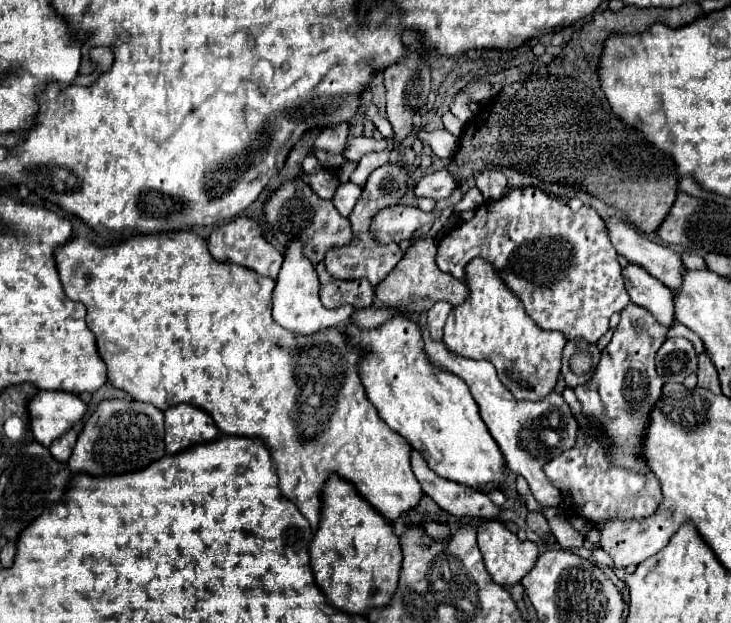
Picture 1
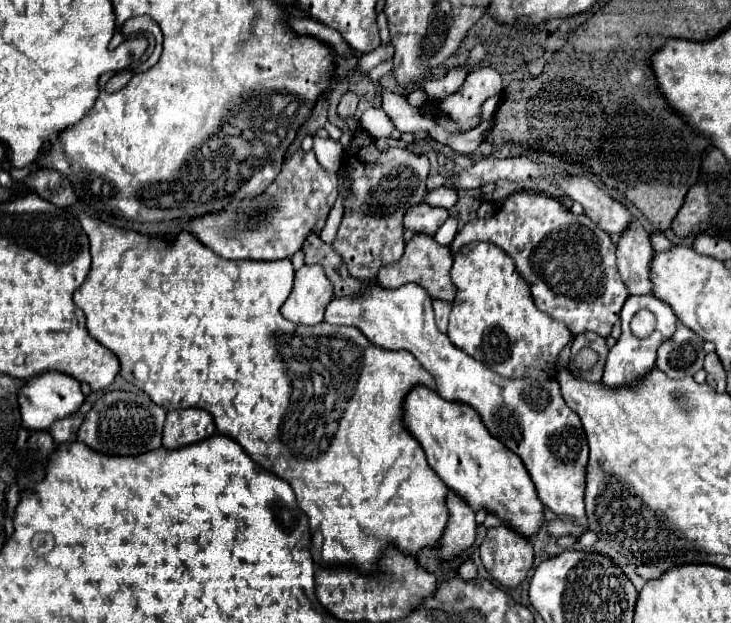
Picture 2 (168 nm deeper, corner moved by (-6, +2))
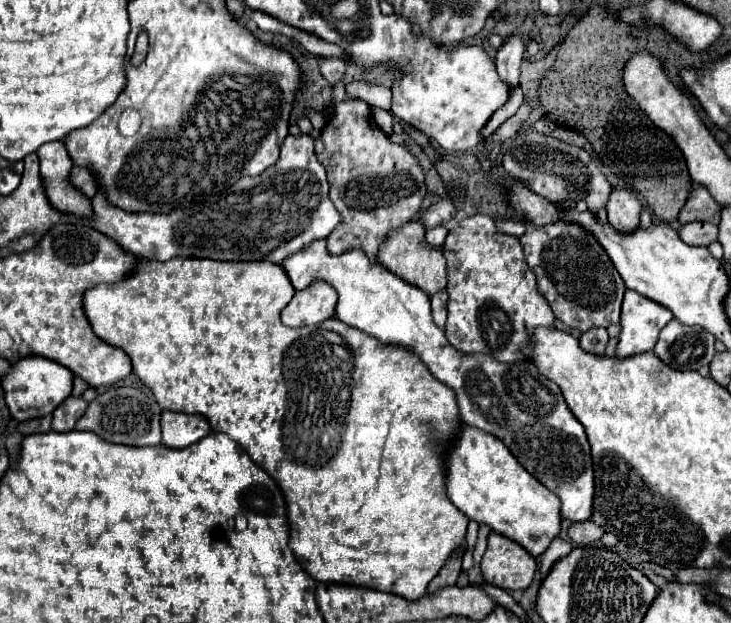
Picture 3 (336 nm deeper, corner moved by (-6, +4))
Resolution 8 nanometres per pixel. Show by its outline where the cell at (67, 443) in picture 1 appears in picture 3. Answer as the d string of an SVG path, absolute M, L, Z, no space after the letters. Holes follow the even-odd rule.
M69 397L69 401L63 401L53 411L53 431L57 433L73 431L75 423L83 417L85 409L87 409L87 403L81 397Z

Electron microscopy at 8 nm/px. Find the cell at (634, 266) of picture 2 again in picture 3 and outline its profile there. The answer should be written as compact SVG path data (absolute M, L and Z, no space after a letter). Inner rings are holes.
M613 189L609 203L607 203L607 215L613 229L621 233L633 233L639 227L639 215L643 207L637 197L633 197L625 189Z

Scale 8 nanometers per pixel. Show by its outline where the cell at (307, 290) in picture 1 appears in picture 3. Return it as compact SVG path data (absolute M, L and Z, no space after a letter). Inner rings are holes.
M313 281L313 285L297 291L289 305L281 311L281 321L287 327L317 325L333 317L337 291L327 281Z

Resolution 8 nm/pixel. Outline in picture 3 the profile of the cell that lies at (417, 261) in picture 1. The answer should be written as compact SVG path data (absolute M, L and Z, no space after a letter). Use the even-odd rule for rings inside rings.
M409 221L401 229L389 233L389 237L385 239L385 243L379 249L377 263L383 265L393 275L401 277L403 281L423 289L427 295L433 295L433 293L447 289L447 269L445 269L443 251L437 247L431 247L425 241L425 229L423 229L421 221Z

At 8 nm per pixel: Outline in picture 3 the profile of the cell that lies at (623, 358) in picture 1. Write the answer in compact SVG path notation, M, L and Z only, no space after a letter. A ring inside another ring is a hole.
M627 289L621 309L621 333L615 349L617 359L653 351L659 331L673 319L673 313L647 299L645 295Z

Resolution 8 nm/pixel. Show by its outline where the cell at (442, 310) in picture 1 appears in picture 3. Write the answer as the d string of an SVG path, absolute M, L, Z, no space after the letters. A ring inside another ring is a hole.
M439 291L431 297L431 311L433 311L435 325L443 329L447 321L447 291Z

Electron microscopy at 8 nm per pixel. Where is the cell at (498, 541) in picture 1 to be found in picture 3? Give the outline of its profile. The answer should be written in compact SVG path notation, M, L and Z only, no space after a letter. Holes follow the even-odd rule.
M491 531L487 551L481 561L483 579L501 589L527 589L533 581L537 563L521 545Z

